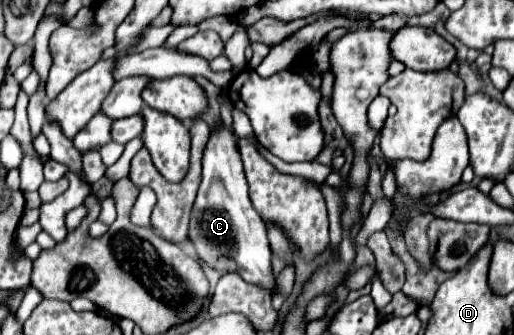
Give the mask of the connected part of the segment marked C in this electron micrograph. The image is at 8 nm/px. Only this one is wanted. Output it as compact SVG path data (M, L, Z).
M223 127L211 133L203 153L203 181L191 211L189 239L193 241L197 255L207 265L219 269L221 273L237 271L249 283L275 289L265 221L259 213L255 213L255 209L251 209L241 155L233 135Z

